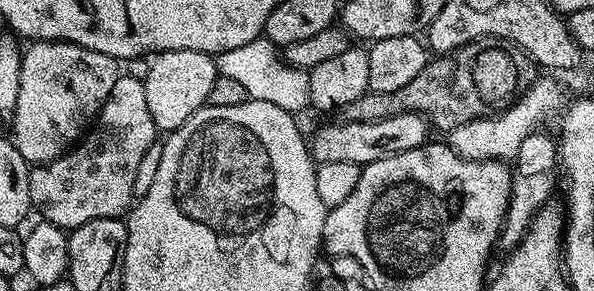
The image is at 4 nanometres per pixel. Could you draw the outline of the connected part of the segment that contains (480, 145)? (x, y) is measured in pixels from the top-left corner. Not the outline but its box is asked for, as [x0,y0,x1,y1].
[446,76,560,162]

